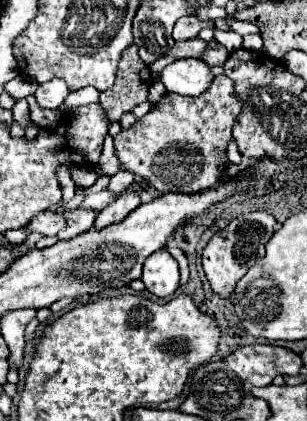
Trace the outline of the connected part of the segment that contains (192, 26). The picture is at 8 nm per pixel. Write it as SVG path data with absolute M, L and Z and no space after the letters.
M182 16L172 32L172 38L176 42L184 42L184 40L192 40L198 38L198 32L204 28L214 28L212 20L198 20L196 16Z

